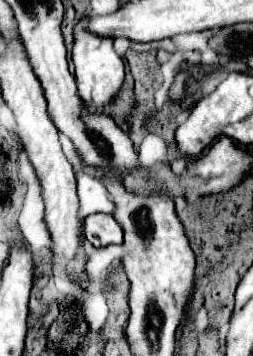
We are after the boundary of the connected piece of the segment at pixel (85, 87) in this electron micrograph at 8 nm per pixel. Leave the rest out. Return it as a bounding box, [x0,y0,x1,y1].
[72,23,124,111]

